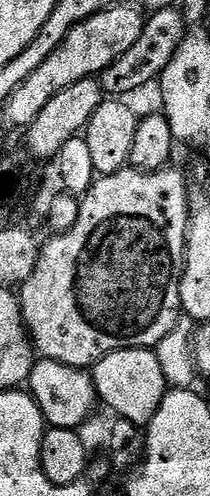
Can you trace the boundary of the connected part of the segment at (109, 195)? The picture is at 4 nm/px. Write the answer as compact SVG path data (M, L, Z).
M125 167L119 169L117 173L105 173L99 179L93 181L88 192L84 194L82 200L80 201L80 210L78 211L78 223L74 223L74 227L70 227L70 231L65 233L57 233L55 235L49 236L48 242L43 242L42 248L40 250L40 258L38 263L34 267L34 271L30 275L30 279L26 279L23 285L19 286L18 296L20 298L20 310L24 316L24 326L28 328L28 335L32 338L32 343L35 352L39 354L40 357L49 357L54 359L58 363L66 363L67 365L72 365L76 369L87 370L89 367L96 364L106 355L110 355L114 351L119 349L151 349L155 350L165 339L170 335L170 331L175 327L176 321L182 316L182 310L180 308L180 274L184 268L184 248L188 242L188 210L190 208L190 188L188 189L188 181L179 173L178 170L172 169L173 167L165 167L154 171L153 173L143 173L137 169L131 167Z

